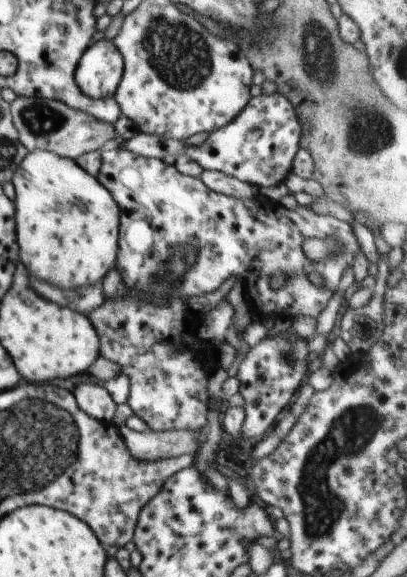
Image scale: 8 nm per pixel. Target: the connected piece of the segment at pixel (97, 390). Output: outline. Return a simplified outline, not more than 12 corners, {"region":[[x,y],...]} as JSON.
{"region":[[82,383],[73,392],[91,418],[111,423],[117,405],[103,384]]}

